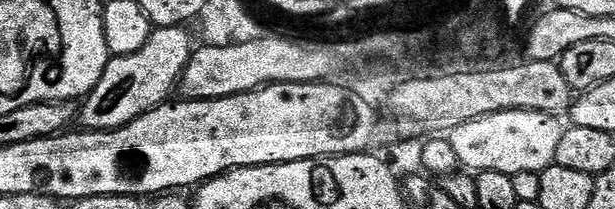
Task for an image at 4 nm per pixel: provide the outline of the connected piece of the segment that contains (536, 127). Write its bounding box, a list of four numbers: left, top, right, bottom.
[449,110,564,175]

